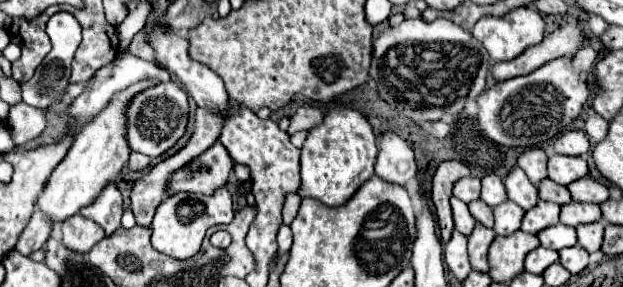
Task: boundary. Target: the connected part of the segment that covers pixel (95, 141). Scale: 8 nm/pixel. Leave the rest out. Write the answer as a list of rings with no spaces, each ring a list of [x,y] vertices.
[[[143,80],[143,82],[137,82],[129,88],[125,88],[123,92],[117,92],[111,98],[111,102],[91,122],[83,124],[83,128],[77,132],[71,150],[67,152],[63,162],[55,168],[55,172],[49,178],[47,188],[43,190],[43,194],[37,200],[37,208],[43,214],[47,214],[53,222],[63,222],[69,216],[77,214],[83,206],[91,204],[91,200],[95,200],[95,196],[99,196],[103,186],[107,186],[109,182],[113,182],[117,178],[117,174],[127,164],[129,154],[131,154],[131,146],[127,142],[127,108],[137,94],[141,94],[143,90],[147,90],[155,84],[159,84],[159,82]]]

